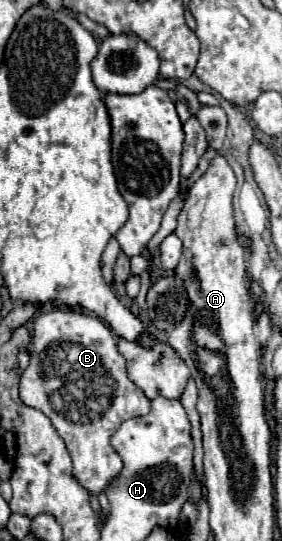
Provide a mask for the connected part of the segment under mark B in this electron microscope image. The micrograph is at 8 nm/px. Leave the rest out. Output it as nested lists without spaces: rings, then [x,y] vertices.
[[[46,310],[42,312],[34,322],[34,334],[32,334],[32,360],[28,368],[22,372],[20,380],[20,398],[24,404],[44,412],[60,438],[66,444],[66,450],[72,458],[72,472],[78,484],[92,496],[98,496],[106,490],[110,480],[118,476],[122,470],[122,458],[118,452],[114,452],[110,444],[110,436],[120,428],[120,424],[134,416],[144,416],[150,412],[150,400],[146,394],[130,380],[126,372],[126,358],[118,352],[116,340],[110,332],[110,328],[100,320],[92,318],[74,310]]]

